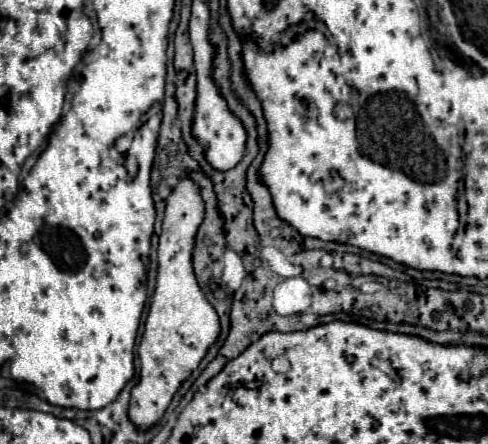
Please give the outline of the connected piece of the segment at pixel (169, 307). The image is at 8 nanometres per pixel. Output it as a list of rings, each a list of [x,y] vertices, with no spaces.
[[[179,178],[179,184],[173,188],[169,200],[167,200],[167,210],[163,218],[163,232],[159,236],[159,270],[157,270],[157,284],[155,292],[151,298],[145,330],[137,348],[139,360],[141,360],[141,374],[139,382],[131,390],[131,406],[129,406],[129,418],[137,428],[149,428],[153,426],[163,412],[167,410],[173,394],[179,390],[181,382],[189,378],[189,374],[199,366],[203,360],[207,348],[217,340],[219,336],[219,316],[215,308],[205,300],[195,276],[193,276],[193,266],[191,266],[191,254],[193,254],[193,236],[197,234],[197,224],[201,224],[203,208],[201,208],[201,196],[197,196],[197,184],[191,180]]]

